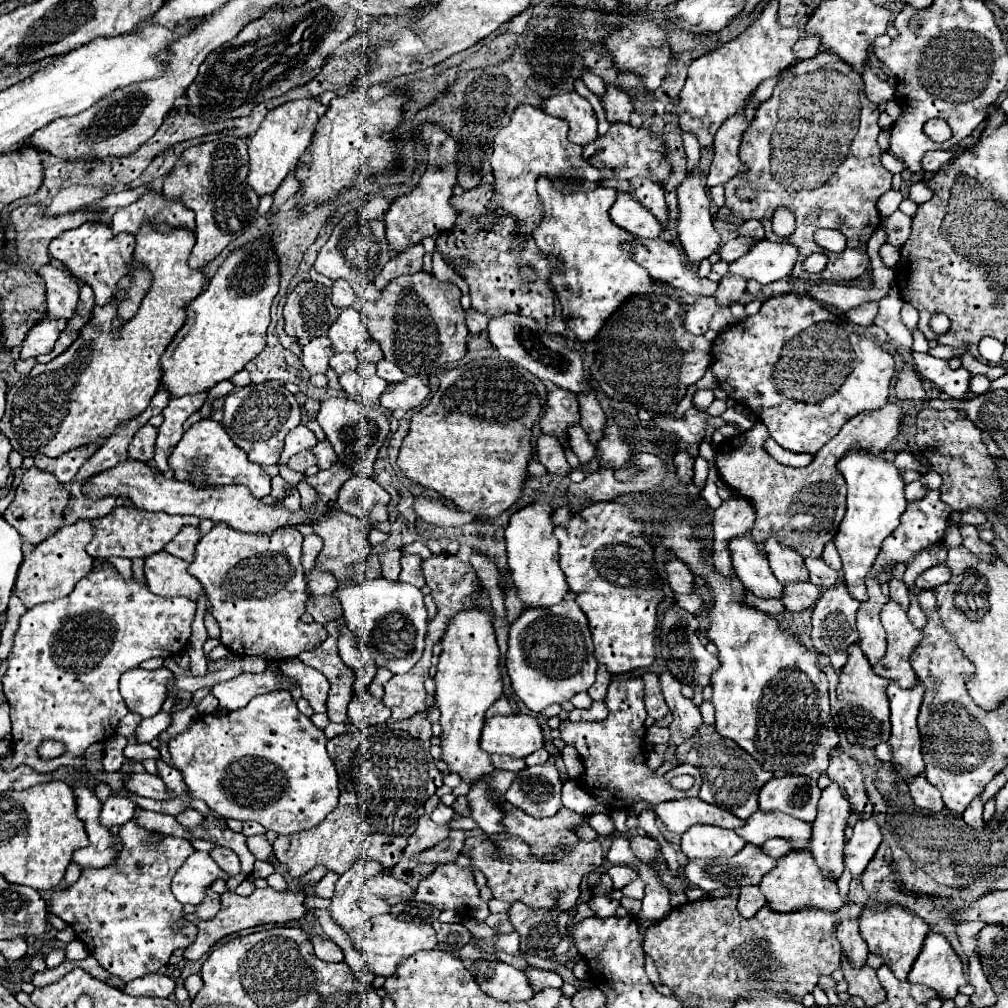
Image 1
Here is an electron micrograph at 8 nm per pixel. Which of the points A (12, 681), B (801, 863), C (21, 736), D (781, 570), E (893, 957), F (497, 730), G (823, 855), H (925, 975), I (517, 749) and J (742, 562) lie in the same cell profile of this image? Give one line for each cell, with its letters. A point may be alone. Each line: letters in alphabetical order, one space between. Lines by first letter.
A C
B
D
E
F I
G
H
J

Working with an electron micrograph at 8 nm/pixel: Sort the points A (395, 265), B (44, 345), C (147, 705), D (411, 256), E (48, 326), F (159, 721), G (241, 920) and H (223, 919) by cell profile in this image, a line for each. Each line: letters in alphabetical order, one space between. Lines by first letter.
A D
B E
C
F
G H

